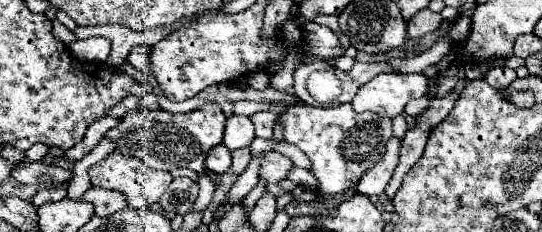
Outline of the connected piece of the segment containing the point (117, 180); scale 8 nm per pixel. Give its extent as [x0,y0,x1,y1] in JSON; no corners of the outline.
[90,151,172,209]

